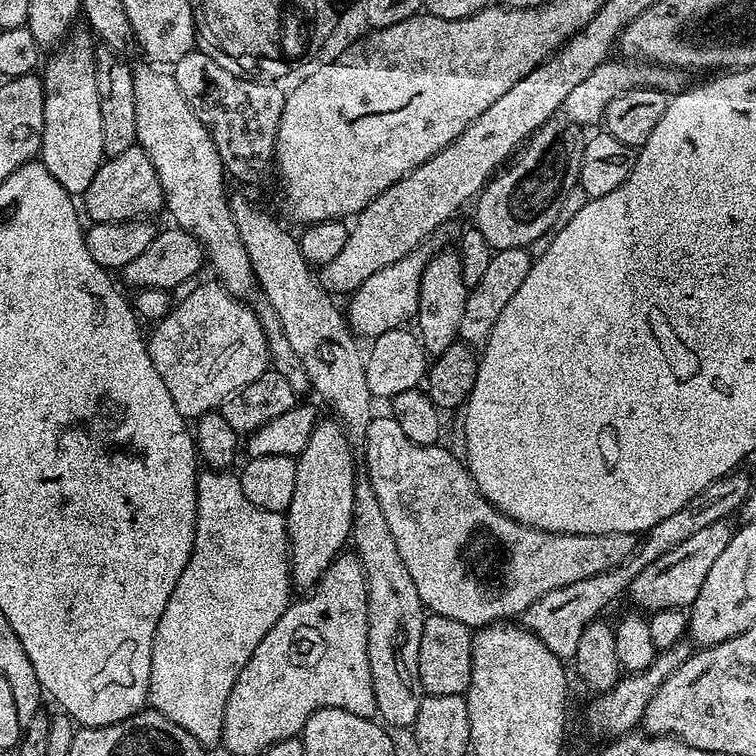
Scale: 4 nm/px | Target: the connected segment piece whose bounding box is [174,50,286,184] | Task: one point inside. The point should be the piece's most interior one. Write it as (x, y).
(242, 116)

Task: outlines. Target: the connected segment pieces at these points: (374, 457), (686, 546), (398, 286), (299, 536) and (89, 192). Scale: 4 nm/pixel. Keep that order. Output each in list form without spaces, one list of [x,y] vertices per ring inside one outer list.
[[[380,414],[373,415],[366,438],[362,442],[364,448],[364,460],[362,456],[362,464],[368,467],[366,478],[370,482],[370,486],[374,486],[374,494],[378,494],[378,503],[382,506],[382,515],[386,518],[386,523],[390,526],[390,534],[394,534],[394,543],[398,545],[398,554],[402,554],[402,562],[406,562],[406,570],[410,570],[410,578],[414,578],[414,586],[418,586],[418,598],[422,598],[425,609],[433,616],[445,616],[446,618],[454,618],[454,622],[462,622],[467,624],[469,628],[475,630],[484,627],[486,624],[494,624],[497,622],[507,621],[509,618],[519,617],[534,602],[538,602],[538,598],[542,598],[542,594],[550,594],[550,590],[558,590],[558,586],[570,586],[570,582],[582,582],[582,578],[594,578],[594,574],[602,574],[606,570],[614,570],[618,566],[622,566],[622,562],[626,562],[638,547],[638,536],[634,532],[607,532],[606,534],[566,534],[565,532],[544,532],[541,528],[531,528],[529,524],[519,524],[514,518],[510,518],[505,512],[499,512],[492,503],[485,498],[478,490],[478,486],[474,482],[474,478],[468,473],[465,461],[459,455],[455,456],[448,448],[440,448],[439,443],[434,444],[415,444],[410,442],[410,438],[406,438],[406,434],[402,434],[402,426],[398,426],[398,422],[392,415]]]
[[[719,520],[706,530],[698,530],[698,534],[690,534],[682,546],[674,546],[674,550],[666,550],[662,558],[650,562],[638,578],[634,578],[630,589],[630,597],[637,609],[657,612],[663,608],[687,609],[698,598],[698,590],[702,590],[702,582],[706,582],[706,574],[710,574],[710,566],[718,559],[718,554],[726,550],[732,541],[733,525],[728,520]]]
[[[427,247],[415,248],[406,258],[386,266],[386,270],[378,270],[378,274],[370,274],[358,290],[351,293],[352,300],[346,307],[346,319],[349,328],[357,337],[375,338],[386,334],[390,330],[407,325],[413,319],[418,310],[418,298],[420,297],[420,283],[427,267],[430,252]]]
[[[327,419],[316,424],[310,442],[306,442],[306,450],[302,450],[296,460],[294,498],[286,513],[292,582],[297,589],[303,590],[315,588],[320,575],[340,555],[352,535],[358,460],[352,457],[354,444],[349,440],[347,431],[335,419]]]
[[[139,146],[107,157],[82,194],[82,212],[87,219],[89,216],[92,224],[120,224],[123,220],[152,218],[156,211],[163,208],[164,191],[158,182],[158,174]]]

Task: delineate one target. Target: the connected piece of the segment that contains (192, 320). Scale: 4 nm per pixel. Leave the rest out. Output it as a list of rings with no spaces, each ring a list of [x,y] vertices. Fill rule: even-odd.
[[[219,282],[200,284],[184,301],[177,303],[166,318],[155,321],[156,328],[147,337],[150,362],[158,369],[162,382],[166,382],[166,390],[170,390],[170,398],[174,398],[174,406],[186,418],[195,418],[215,412],[229,400],[234,393],[250,386],[254,378],[269,371],[268,339],[260,325],[256,312],[244,301],[231,296]]]

